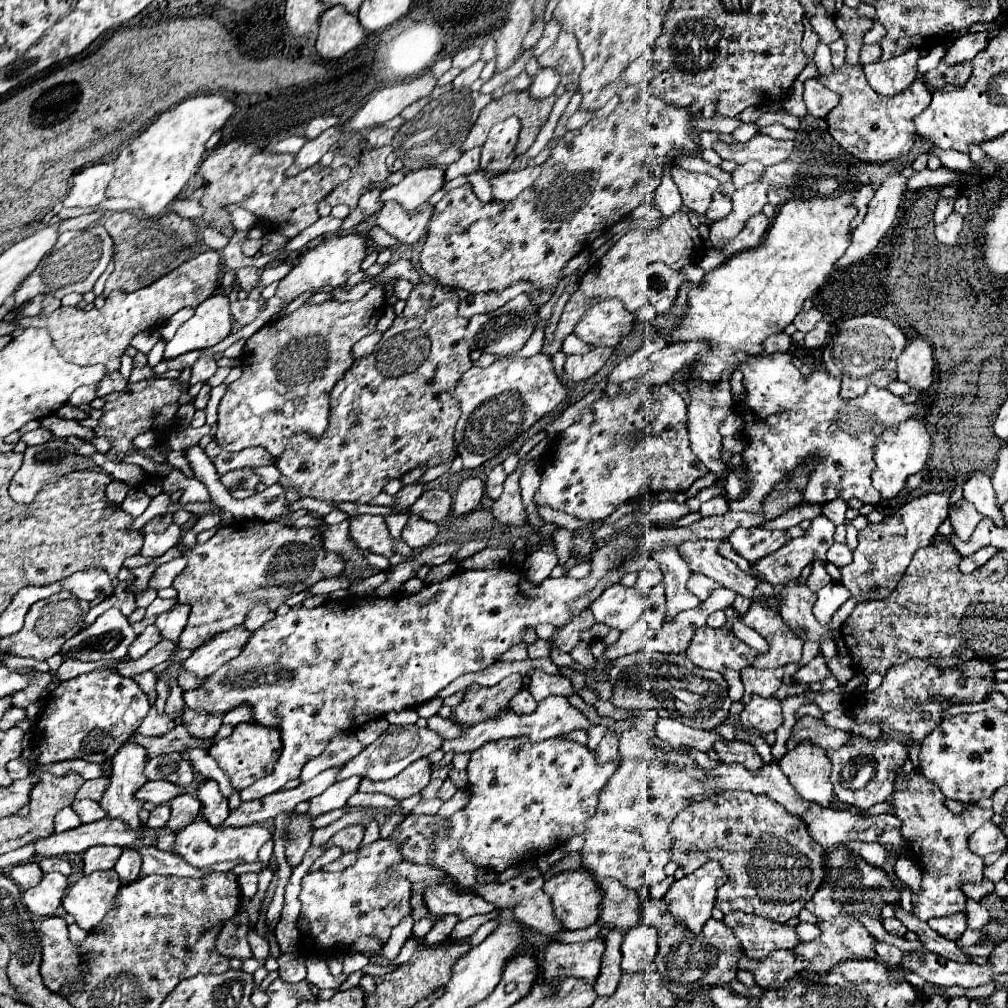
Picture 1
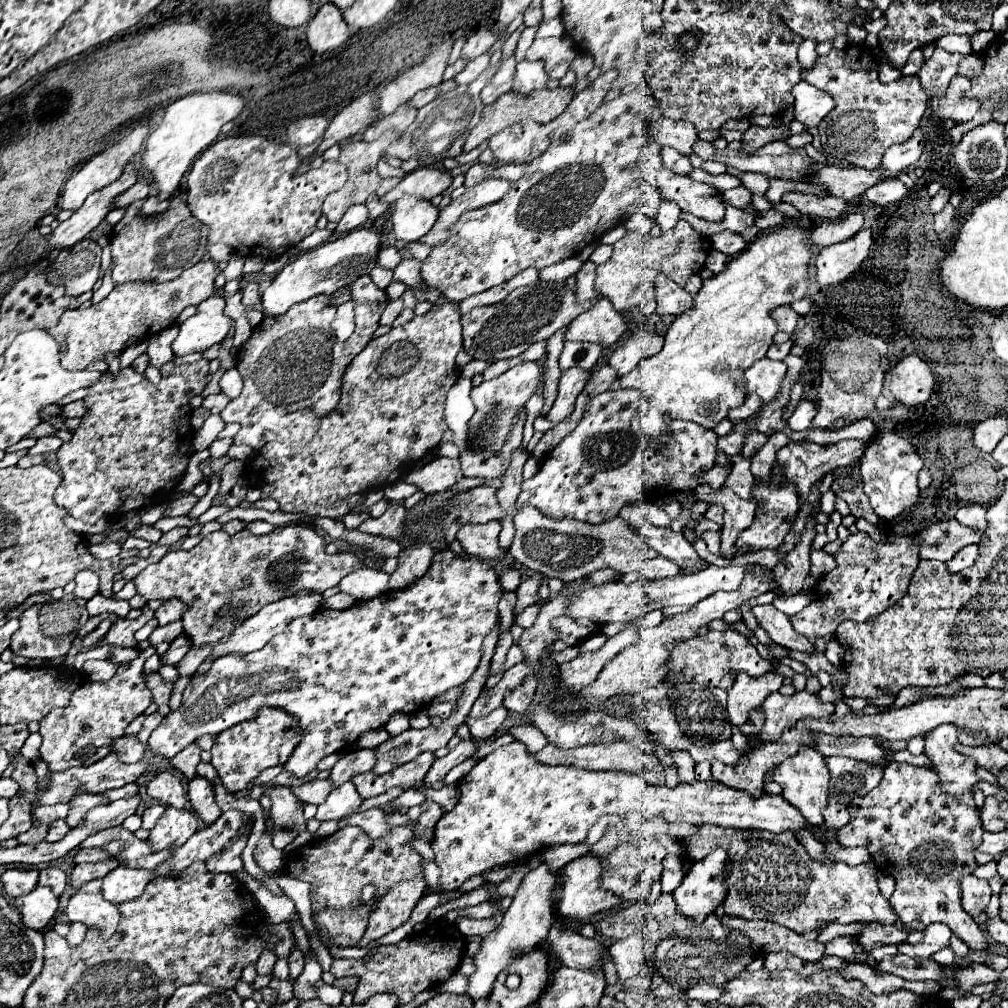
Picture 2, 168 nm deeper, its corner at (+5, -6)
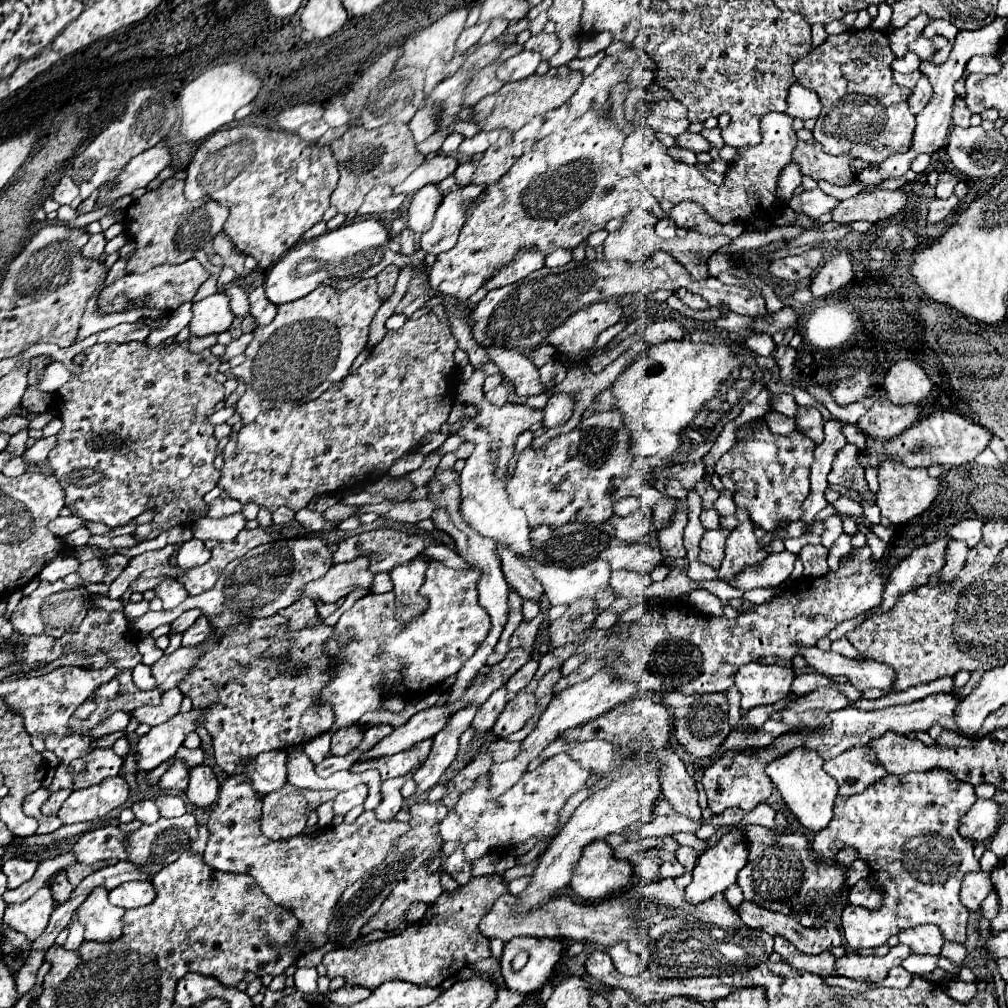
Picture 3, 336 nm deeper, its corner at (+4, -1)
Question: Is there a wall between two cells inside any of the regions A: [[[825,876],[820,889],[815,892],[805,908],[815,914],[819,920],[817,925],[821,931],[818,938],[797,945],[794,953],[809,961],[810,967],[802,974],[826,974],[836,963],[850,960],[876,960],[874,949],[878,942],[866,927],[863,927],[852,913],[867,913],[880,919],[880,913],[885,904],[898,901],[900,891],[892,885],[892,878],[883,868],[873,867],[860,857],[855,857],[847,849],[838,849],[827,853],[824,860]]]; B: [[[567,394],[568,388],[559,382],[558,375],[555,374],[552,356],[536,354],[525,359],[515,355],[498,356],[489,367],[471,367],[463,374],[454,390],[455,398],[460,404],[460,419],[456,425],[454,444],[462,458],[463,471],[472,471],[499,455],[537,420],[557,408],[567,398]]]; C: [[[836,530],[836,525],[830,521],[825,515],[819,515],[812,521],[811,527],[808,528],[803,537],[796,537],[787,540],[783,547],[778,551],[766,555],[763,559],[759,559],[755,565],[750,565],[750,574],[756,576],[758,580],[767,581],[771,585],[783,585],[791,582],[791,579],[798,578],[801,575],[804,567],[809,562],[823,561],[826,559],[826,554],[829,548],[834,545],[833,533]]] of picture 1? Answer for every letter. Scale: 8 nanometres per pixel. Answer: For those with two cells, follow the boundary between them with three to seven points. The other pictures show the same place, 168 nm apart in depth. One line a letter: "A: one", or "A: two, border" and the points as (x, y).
A: one
B: one
C: one

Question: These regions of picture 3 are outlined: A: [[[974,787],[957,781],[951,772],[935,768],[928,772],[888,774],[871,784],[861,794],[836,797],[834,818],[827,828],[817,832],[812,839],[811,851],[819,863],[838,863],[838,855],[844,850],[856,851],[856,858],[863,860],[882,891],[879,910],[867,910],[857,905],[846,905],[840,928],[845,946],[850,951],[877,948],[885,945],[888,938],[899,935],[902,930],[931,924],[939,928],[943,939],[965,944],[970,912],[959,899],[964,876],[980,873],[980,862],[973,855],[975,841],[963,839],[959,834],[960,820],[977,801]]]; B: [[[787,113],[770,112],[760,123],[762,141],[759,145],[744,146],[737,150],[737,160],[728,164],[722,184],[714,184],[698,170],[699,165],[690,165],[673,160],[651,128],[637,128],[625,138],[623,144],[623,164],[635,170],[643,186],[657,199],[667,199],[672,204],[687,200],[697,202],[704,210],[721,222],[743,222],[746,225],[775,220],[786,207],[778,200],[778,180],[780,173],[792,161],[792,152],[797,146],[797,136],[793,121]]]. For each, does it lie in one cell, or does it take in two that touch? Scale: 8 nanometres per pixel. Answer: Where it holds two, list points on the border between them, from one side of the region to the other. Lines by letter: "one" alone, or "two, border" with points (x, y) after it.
A: one
B: one

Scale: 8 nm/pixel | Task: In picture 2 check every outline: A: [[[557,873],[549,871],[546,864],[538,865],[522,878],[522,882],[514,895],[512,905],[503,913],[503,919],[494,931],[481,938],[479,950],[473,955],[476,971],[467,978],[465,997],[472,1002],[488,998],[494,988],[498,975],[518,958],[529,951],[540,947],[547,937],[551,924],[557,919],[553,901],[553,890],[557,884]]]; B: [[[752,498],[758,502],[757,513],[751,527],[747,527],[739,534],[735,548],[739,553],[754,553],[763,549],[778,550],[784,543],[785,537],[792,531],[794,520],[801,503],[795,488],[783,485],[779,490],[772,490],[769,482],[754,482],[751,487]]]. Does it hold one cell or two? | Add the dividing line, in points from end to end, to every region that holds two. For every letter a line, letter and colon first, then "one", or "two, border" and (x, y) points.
A: one
B: one

